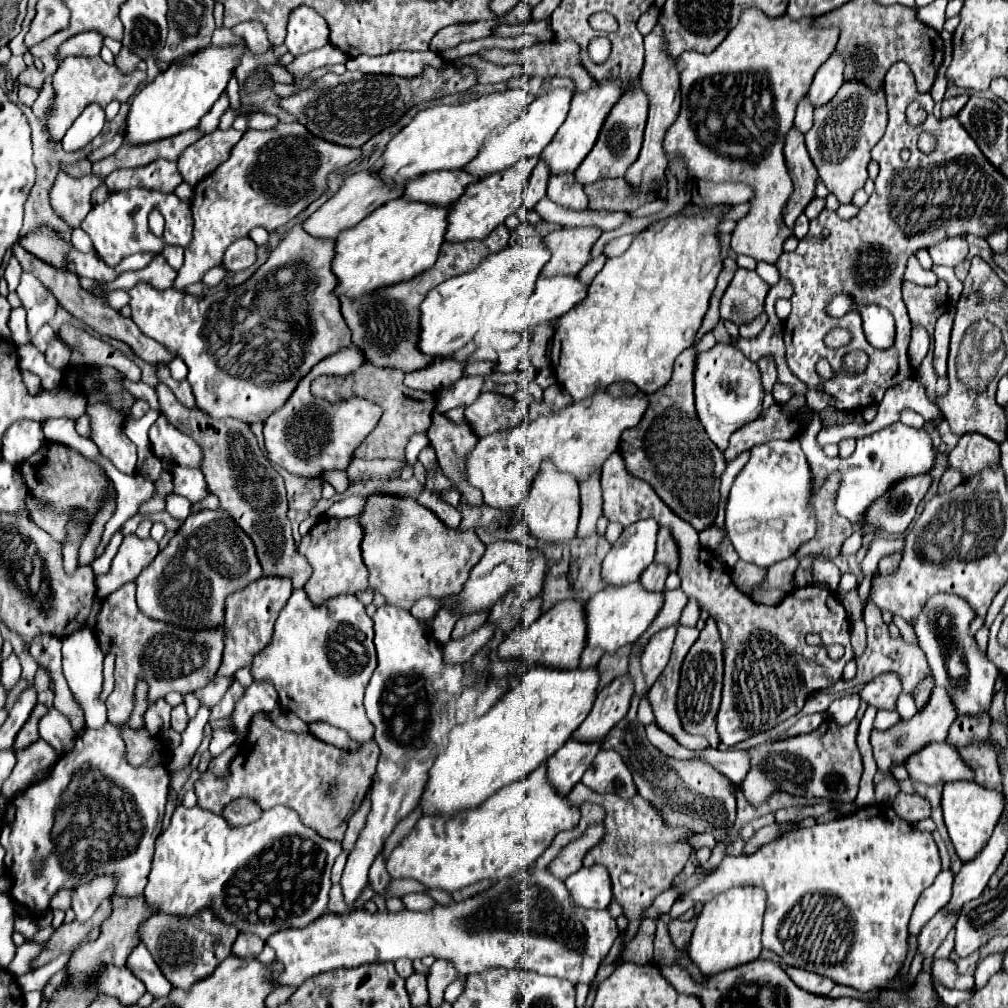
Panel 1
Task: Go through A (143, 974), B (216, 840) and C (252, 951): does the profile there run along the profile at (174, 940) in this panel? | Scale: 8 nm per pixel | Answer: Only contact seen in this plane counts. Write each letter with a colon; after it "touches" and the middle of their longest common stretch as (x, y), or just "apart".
A: touches (156, 964)
B: touches (196, 912)
C: touches (233, 945)

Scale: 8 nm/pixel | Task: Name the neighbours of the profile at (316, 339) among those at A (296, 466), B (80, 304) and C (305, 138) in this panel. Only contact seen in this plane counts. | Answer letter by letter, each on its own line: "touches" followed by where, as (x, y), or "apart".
A: touches (302, 378)
B: touches (152, 338)
C: touches (177, 290)

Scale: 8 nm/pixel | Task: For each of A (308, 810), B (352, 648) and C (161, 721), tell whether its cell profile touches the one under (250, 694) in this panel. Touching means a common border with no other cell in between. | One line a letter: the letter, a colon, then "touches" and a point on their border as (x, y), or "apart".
A: touches (250, 722)
B: touches (273, 686)
C: apart

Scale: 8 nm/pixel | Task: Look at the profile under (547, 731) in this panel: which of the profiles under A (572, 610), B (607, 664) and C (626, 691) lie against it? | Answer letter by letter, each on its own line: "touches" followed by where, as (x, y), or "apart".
A: touches (552, 667)
B: touches (599, 678)
C: touches (587, 715)

